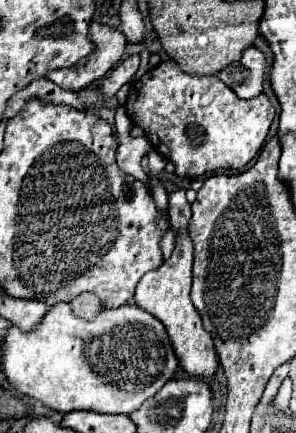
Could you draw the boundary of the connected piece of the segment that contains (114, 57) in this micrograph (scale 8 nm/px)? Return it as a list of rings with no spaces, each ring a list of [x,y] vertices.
[[[92,22],[90,32],[92,32],[92,42],[96,44],[96,52],[92,52],[92,56],[80,60],[80,64],[72,68],[48,74],[48,78],[64,90],[78,92],[90,86],[94,80],[106,76],[124,56],[126,38],[118,28]]]

